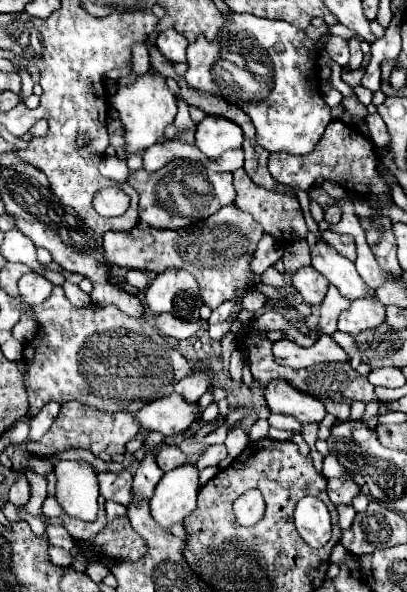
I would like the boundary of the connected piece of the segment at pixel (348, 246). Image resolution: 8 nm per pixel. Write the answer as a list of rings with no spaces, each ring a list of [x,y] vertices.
[[[322,231],[322,237],[344,257],[348,257],[350,261],[356,261],[356,243],[352,235],[340,235],[334,231]]]

